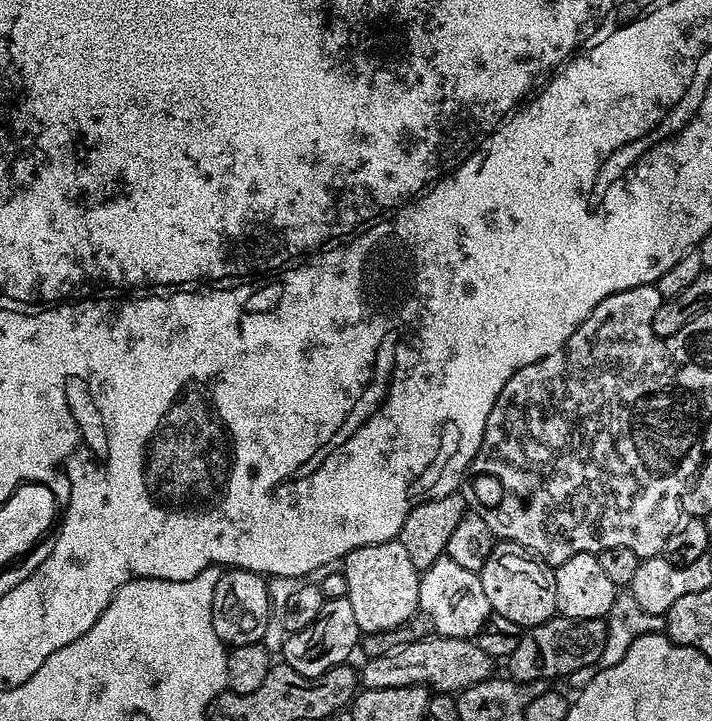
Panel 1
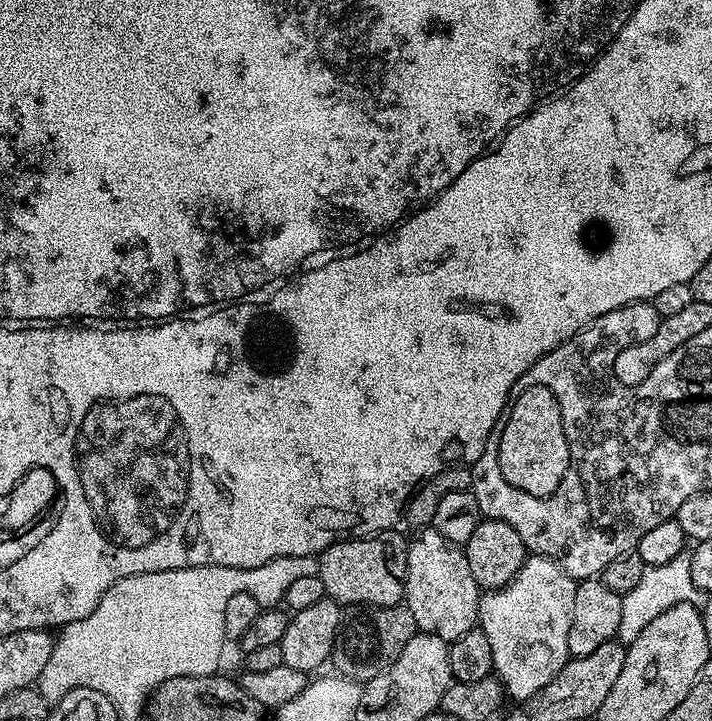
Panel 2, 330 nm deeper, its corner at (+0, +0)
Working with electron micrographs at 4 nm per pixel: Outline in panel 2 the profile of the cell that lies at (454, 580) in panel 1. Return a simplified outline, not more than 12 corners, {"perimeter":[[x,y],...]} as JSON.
{"perimeter":[[431,526],[408,545],[404,600],[419,631],[477,627],[482,589]]}

